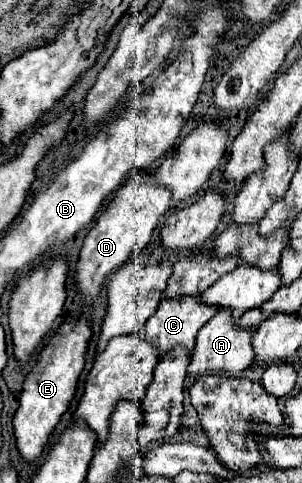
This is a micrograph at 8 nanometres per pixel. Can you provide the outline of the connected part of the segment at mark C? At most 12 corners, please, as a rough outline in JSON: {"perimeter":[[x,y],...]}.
{"perimeter":[[199,296],[161,300],[145,340],[163,354],[195,348],[217,310]]}

